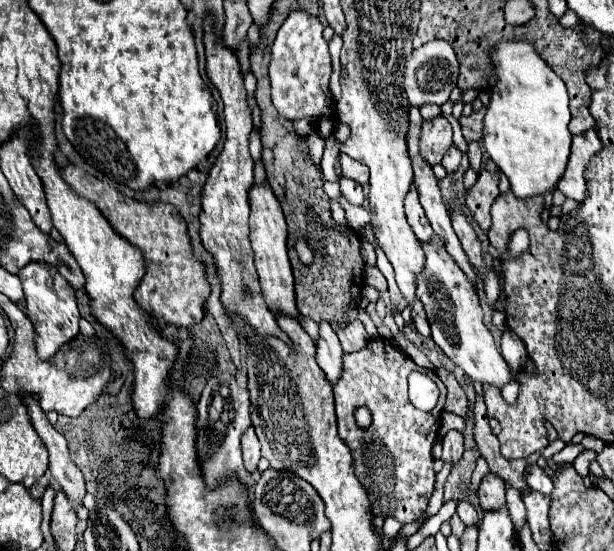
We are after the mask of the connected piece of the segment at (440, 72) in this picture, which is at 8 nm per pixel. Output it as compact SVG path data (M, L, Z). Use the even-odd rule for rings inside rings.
M433 40L417 50L407 58L405 62L405 92L411 102L411 106L423 106L423 104L445 104L449 100L451 90L457 86L459 76L459 64L457 56L453 52L451 44L445 44L445 40Z

